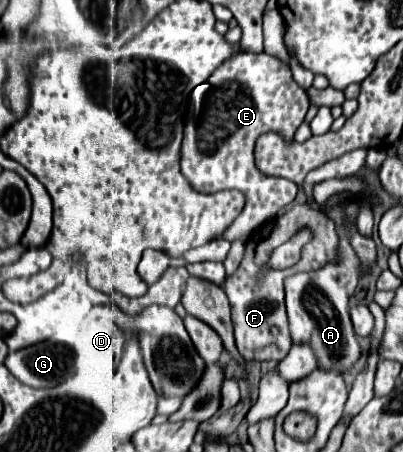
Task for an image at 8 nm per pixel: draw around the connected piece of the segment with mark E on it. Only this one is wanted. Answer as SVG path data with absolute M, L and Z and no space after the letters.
M242 52L238 58L232 58L230 62L224 62L212 76L206 80L206 84L200 86L198 94L194 94L190 104L190 118L184 126L184 140L182 140L182 156L180 166L184 178L190 182L190 186L202 194L218 192L218 190L238 190L246 196L246 206L238 218L238 224L232 224L222 238L234 242L248 238L258 226L270 222L278 214L280 208L290 204L296 198L298 186L286 178L280 176L268 176L260 172L254 164L254 144L258 136L266 132L278 132L284 136L284 140L290 144L294 140L294 134L298 126L304 122L304 116L308 112L310 100L304 88L300 88L290 72L290 66L282 62L276 56L270 54L246 54Z

